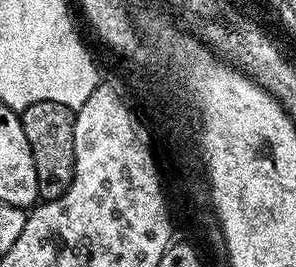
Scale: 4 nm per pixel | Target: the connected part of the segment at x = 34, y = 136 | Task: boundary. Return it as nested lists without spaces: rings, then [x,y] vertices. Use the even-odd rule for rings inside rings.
[[[33,102],[28,108],[22,109],[23,129],[25,138],[29,138],[29,146],[33,154],[33,166],[37,166],[37,184],[40,197],[44,201],[55,200],[69,190],[75,177],[75,147],[73,146],[73,126],[75,112],[69,106],[61,106],[61,102]]]

